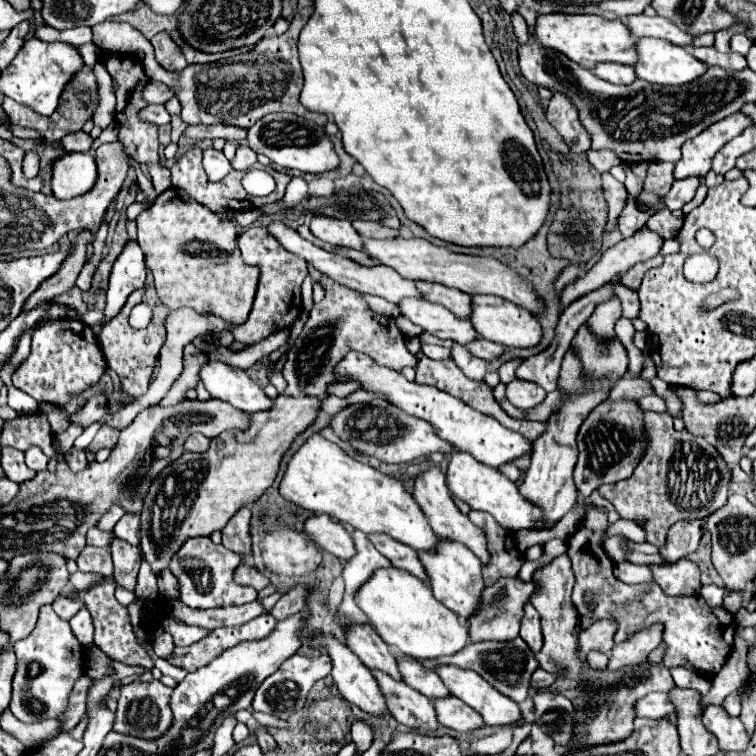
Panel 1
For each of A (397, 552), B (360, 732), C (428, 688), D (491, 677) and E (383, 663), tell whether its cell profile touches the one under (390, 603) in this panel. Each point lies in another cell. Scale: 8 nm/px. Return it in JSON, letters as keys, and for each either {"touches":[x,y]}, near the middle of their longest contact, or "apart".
{"A":{"touches":[410,573]},"B":"apart","C":{"touches":[409,656]},"D":{"touches":[443,655]},"E":{"touches":[381,637]}}

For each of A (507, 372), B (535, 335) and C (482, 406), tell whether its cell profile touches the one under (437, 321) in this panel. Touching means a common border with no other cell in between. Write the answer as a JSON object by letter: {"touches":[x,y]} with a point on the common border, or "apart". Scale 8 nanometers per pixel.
{"A":"apart","B":{"touches":[474,327]},"C":"apart"}

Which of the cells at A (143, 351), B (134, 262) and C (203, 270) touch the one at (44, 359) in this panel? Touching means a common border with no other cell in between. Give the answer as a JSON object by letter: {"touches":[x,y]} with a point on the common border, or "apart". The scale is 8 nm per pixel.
{"A":{"touches":[102,353]},"B":{"touches":[93,333]},"C":"apart"}

